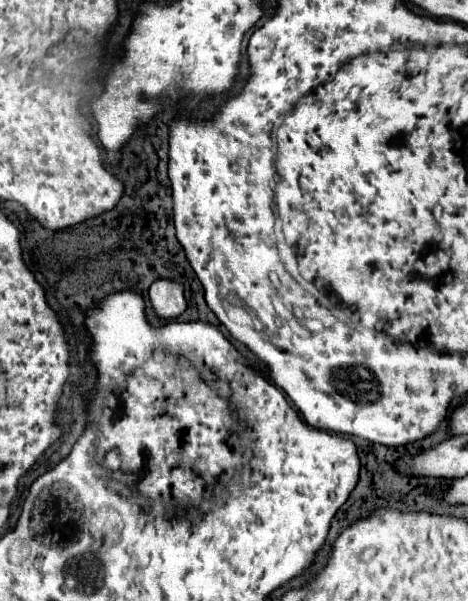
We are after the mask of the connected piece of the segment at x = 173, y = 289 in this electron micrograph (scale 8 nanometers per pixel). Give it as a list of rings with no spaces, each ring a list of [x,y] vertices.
[[[158,279],[152,283],[150,301],[160,319],[176,319],[186,309],[184,299],[184,287],[178,281],[172,279]]]

